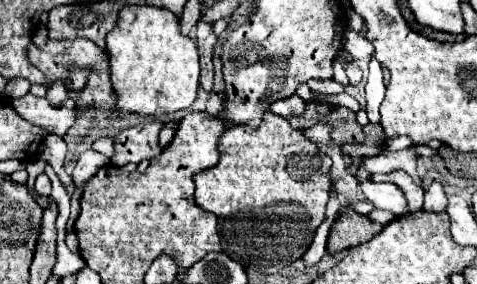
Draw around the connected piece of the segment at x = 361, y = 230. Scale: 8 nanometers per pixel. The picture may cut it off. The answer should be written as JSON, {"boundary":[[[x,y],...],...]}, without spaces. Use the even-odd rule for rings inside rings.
{"boundary":[[[345,210],[343,216],[339,216],[339,220],[331,228],[327,250],[331,254],[347,250],[349,246],[355,246],[355,244],[371,240],[381,230],[383,230],[383,224],[371,222],[367,216],[361,216],[357,212]]]}

